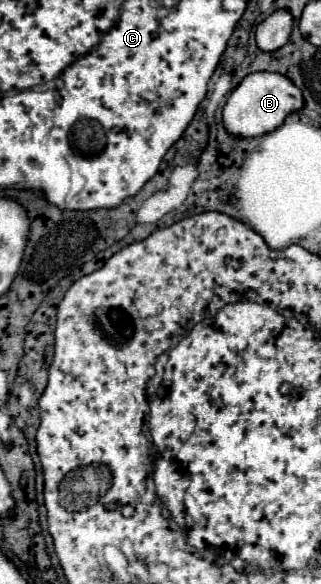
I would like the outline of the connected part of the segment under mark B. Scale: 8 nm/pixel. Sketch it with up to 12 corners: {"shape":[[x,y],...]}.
{"shape":[[280,73],[242,79],[222,119],[232,135],[260,137],[304,107]]}

